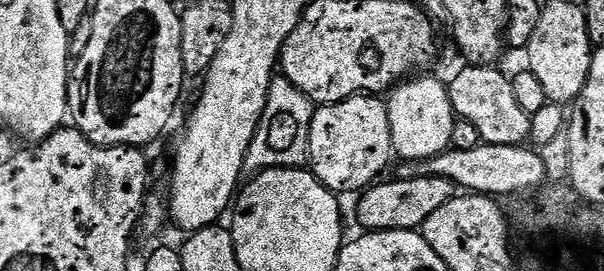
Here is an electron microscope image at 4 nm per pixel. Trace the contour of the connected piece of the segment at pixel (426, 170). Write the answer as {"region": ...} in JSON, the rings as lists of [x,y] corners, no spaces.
{"region":[[[482,143],[475,151],[459,151],[452,147],[433,157],[430,161],[414,161],[402,164],[402,178],[442,177],[452,181],[458,190],[473,195],[488,195],[494,199],[509,197],[512,193],[525,193],[528,189],[537,191],[546,184],[545,161],[533,147],[516,145],[487,145]]]}

